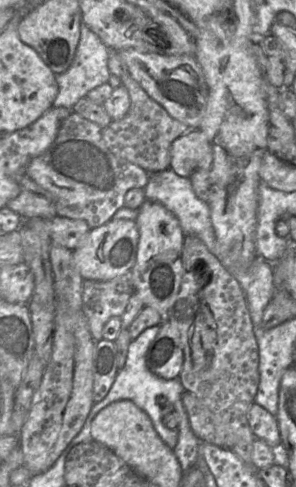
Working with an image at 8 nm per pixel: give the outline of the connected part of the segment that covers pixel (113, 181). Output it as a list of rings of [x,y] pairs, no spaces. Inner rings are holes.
[[[74,112],[61,122],[51,145],[30,160],[25,174],[51,196],[56,207],[56,216],[83,220],[91,228],[111,221],[115,213],[124,207],[126,193],[131,189],[144,188],[150,175],[138,165],[115,156],[102,139],[102,127]]]

